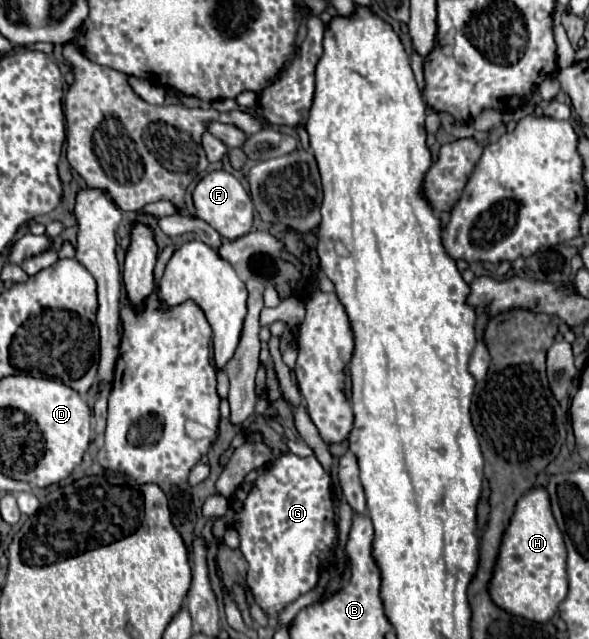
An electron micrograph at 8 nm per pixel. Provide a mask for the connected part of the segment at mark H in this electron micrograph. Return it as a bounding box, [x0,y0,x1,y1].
[489,489,567,623]

